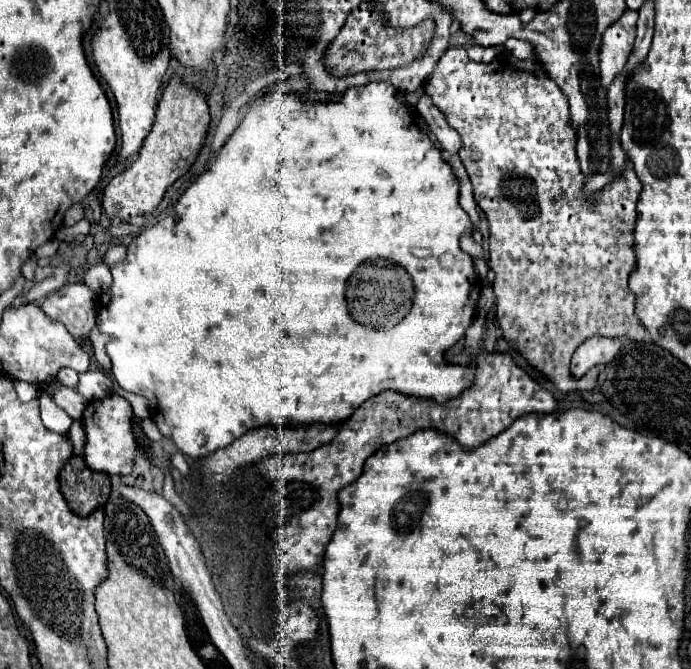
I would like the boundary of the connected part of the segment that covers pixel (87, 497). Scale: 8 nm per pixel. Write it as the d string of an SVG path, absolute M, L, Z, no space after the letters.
M74 457L60 473L62 495L78 515L88 515L102 507L110 495L110 477L86 467L84 459Z

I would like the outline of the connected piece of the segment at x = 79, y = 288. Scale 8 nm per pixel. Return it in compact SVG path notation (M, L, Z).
M86 283L64 285L64 289L58 289L42 303L42 311L64 323L76 341L82 341L96 323L96 293Z

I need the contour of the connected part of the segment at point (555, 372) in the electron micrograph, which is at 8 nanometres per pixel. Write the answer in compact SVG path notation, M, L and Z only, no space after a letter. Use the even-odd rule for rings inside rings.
M456 45L456 47L448 47L444 51L444 55L440 57L438 65L436 65L436 73L432 73L432 77L428 79L426 85L426 93L432 97L434 105L444 113L444 117L448 119L450 127L456 129L462 137L462 147L460 147L460 159L468 171L468 177L472 181L474 187L474 199L478 203L478 207L484 211L488 225L490 225L490 249L488 249L488 265L490 269L496 273L494 279L494 293L496 293L496 319L498 325L504 333L504 339L508 343L514 343L514 347L518 349L518 353L538 371L542 371L546 377L550 377L550 381L564 393L574 391L574 389L592 389L594 385L594 377L588 373L582 379L574 379L570 375L570 357L574 353L574 349L578 349L580 343L584 343L586 339L594 337L594 335L606 335L606 337L620 337L626 335L628 339L634 341L642 341L644 337L644 329L638 321L638 317L634 315L634 293L628 289L628 275L636 265L636 257L634 257L634 249L632 249L632 229L634 229L634 221L636 221L636 201L640 195L640 181L632 169L632 165L628 165L628 169L624 171L624 175L614 181L612 187L604 189L602 193L594 193L590 195L592 207L588 207L588 197L580 197L580 187L584 185L584 175L580 173L580 165L576 159L576 151L574 151L574 131L568 123L568 105L566 105L566 97L562 95L560 87L548 77L548 73L542 69L542 65L536 61L536 51L532 51L530 59L520 61L516 57L508 57L508 61L504 59L494 59L492 63L476 63L472 61L464 47Z

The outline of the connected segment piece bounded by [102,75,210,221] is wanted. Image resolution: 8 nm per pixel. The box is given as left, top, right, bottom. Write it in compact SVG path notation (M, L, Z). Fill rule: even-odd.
M174 75L164 89L154 127L148 133L138 157L126 171L114 177L102 193L102 207L108 217L128 221L136 215L144 215L156 209L166 193L166 187L170 187L178 177L182 177L194 163L200 147L204 145L208 125L210 107L204 93L192 85L186 85L178 75Z

